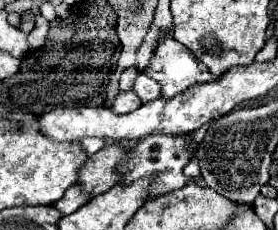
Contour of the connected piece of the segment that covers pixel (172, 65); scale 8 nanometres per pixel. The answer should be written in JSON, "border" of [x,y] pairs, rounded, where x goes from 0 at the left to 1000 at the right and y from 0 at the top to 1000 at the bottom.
{"border":[[[594,143],[579,170],[572,170],[572,196],[536,265],[536,291],[514,309],[529,317],[543,343],[558,343],[572,370],[579,370],[579,430],[622,430],[629,413],[673,396],[680,378],[694,370],[730,370],[730,361],[759,361],[773,352],[781,335],[745,309],[745,291],[730,291],[730,274],[716,274],[716,257],[701,257],[687,239],[687,222],[673,222],[644,178],[629,178],[608,143]]]}

